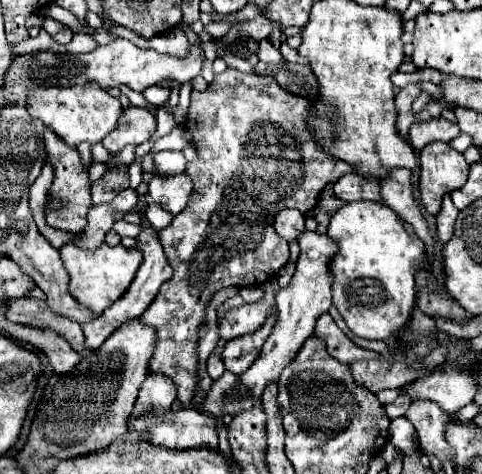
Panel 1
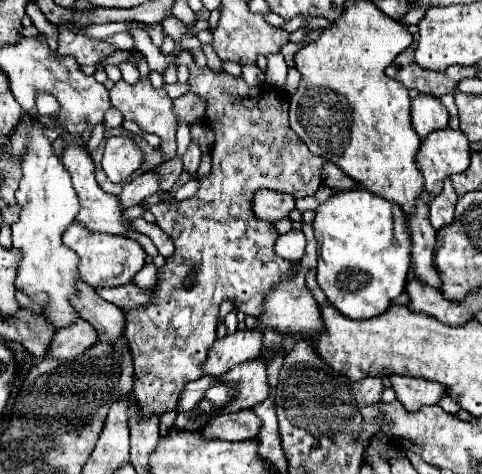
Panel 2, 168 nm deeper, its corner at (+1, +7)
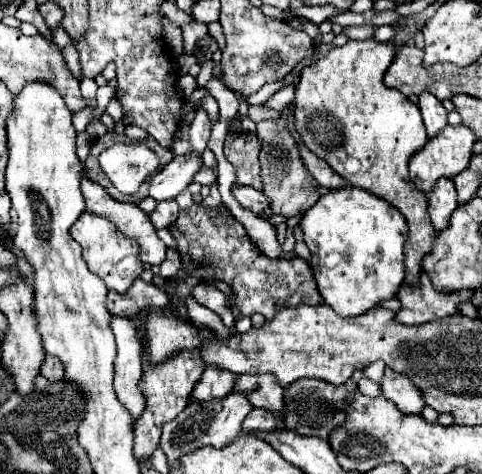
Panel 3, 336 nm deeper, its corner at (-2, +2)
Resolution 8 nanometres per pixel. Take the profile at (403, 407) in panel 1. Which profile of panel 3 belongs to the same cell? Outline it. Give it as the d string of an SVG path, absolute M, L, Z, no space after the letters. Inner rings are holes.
M362 377L358 381L358 391L364 393L364 395L368 395L368 397L378 397L380 395L380 385L374 383L374 381L370 381L370 379L366 379L366 377Z

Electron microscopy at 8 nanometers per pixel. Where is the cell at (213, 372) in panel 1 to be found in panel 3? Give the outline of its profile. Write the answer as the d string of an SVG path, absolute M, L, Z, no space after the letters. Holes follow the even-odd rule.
M200 284L194 288L193 297L198 303L219 315L225 326L234 326L234 316L226 306L226 296L222 291L212 285Z

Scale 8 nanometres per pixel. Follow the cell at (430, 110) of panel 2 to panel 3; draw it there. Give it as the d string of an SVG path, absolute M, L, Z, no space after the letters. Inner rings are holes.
M428 91L420 93L418 95L418 107L422 111L422 119L424 119L424 125L426 125L426 131L428 131L428 137L436 137L436 133L440 129L444 129L444 125L448 125L446 117L448 117L448 111L442 107L442 103Z

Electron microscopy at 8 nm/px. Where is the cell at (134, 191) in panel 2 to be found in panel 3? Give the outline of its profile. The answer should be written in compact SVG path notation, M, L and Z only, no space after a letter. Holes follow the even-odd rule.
M194 151L188 155L174 157L162 171L152 177L150 197L154 197L156 201L176 199L176 195L192 183L196 171L200 171L202 165L202 157Z

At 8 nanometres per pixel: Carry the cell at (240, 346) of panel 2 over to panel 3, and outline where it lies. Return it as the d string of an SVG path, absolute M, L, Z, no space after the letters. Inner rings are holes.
M206 369L202 373L202 379L196 383L190 399L192 401L222 399L222 397L232 393L236 379L238 377L234 373L218 373L218 369Z

